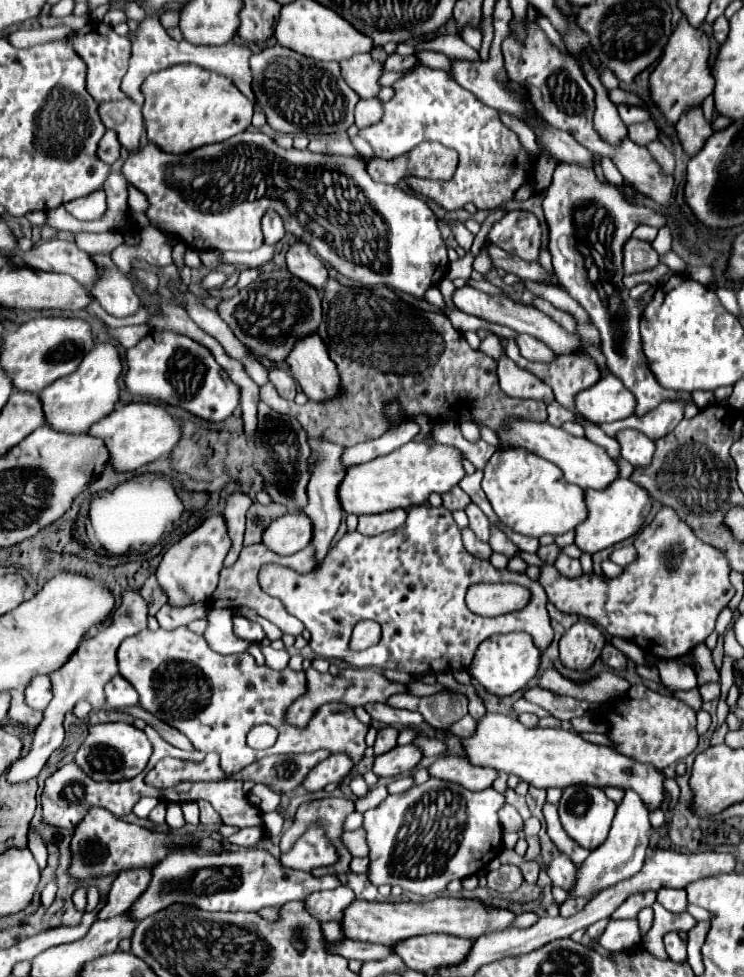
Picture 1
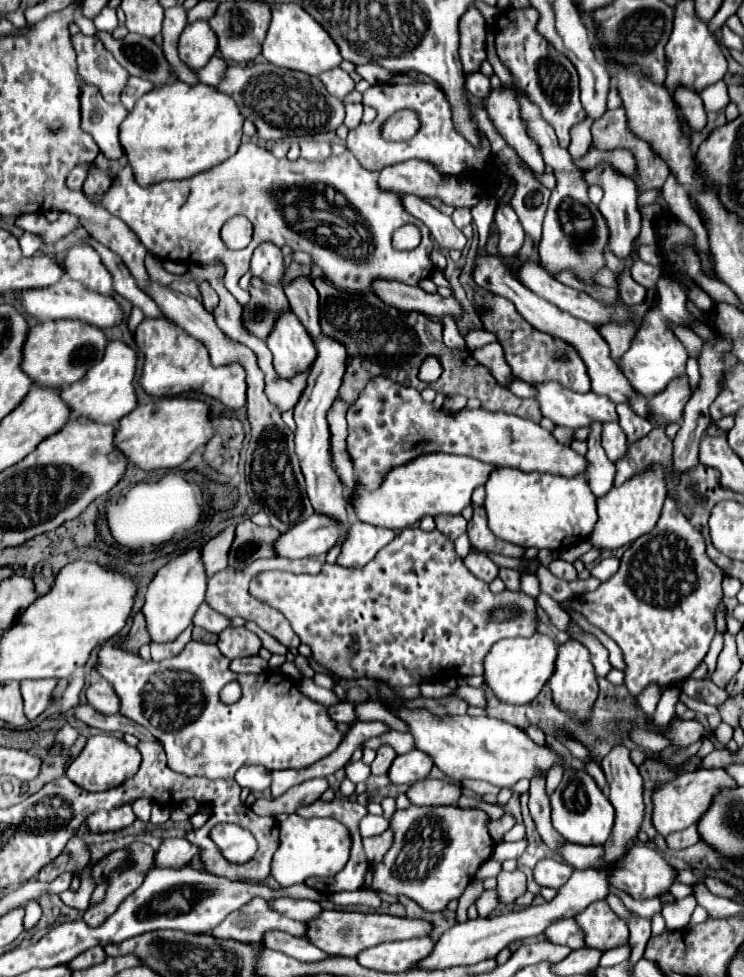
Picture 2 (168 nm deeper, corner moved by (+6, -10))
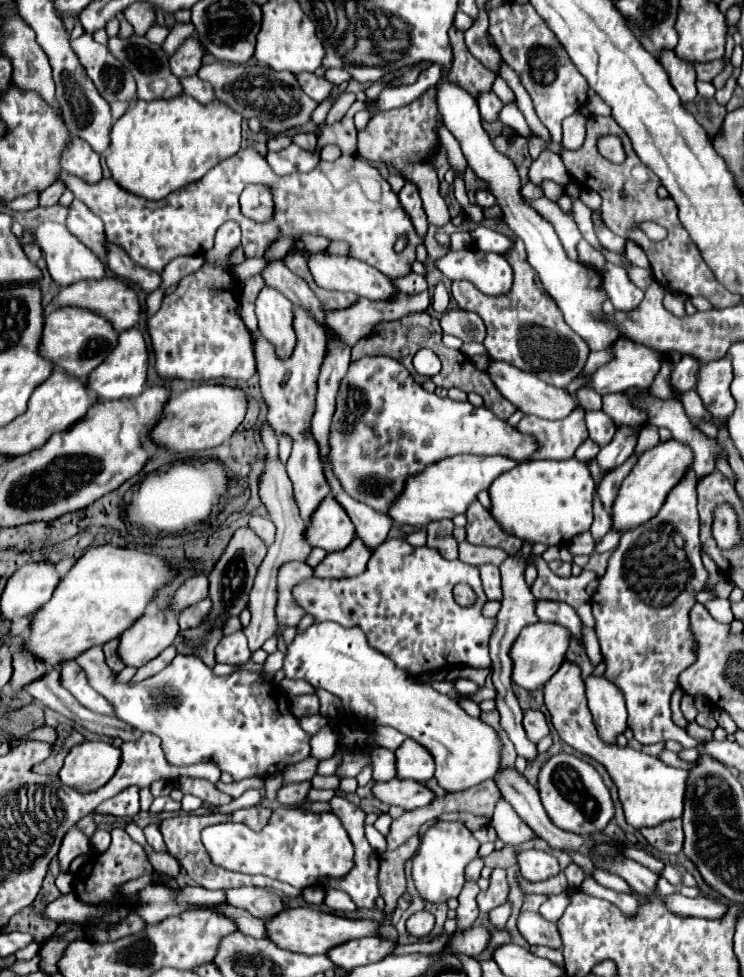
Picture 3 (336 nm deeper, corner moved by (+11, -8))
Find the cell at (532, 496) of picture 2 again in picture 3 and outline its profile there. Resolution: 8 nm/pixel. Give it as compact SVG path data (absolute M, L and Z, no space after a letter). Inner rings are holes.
M544 459L520 463L512 471L502 473L490 487L492 515L508 533L546 545L568 545L572 537L584 533L592 525L592 499L596 483L586 461Z

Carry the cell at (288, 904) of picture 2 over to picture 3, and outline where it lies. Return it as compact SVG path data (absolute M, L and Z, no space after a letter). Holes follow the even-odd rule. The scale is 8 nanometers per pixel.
M238 887L238 889L224 889L224 893L226 893L226 903L242 907L260 919L272 917L272 913L280 913L280 909L284 909L280 897L266 889Z

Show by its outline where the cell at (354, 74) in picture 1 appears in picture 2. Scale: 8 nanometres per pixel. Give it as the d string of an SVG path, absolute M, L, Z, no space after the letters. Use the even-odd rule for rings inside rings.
M341 67L329 69L325 73L319 75L319 79L325 83L327 91L331 95L335 95L337 99L345 99L353 89L355 89L355 81L351 79L351 75L347 71L343 71Z

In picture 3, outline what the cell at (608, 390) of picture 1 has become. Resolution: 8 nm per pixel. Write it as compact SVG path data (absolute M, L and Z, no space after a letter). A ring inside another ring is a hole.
M492 361L488 367L488 375L490 375L492 383L496 385L496 389L500 391L500 395L506 397L524 415L536 415L542 419L560 419L560 417L568 417L568 413L572 413L572 409L576 407L576 399L570 397L564 389L552 387L552 385L540 381L536 375L522 371L506 361Z

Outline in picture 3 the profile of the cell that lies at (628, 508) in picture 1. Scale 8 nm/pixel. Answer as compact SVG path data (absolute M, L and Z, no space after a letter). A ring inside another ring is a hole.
M668 439L664 443L658 443L650 451L646 451L636 461L636 465L632 467L628 477L624 479L620 493L614 501L614 507L612 507L614 529L628 531L628 529L634 529L634 527L650 521L660 511L660 507L664 505L668 493L682 481L686 471L692 467L692 461L694 461L692 449L688 445L676 441L676 439Z

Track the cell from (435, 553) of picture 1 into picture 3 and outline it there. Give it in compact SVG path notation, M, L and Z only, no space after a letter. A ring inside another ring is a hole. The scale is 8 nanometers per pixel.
M386 539L384 545L380 545L380 549L376 549L376 553L372 553L370 561L368 561L368 567L362 575L356 575L356 577L350 577L350 579L342 579L342 581L316 581L316 577L310 577L308 581L302 581L300 585L296 585L294 589L294 597L298 601L300 607L306 609L308 615L314 615L316 621L336 621L344 627L360 627L368 641L372 641L372 647L374 649L380 649L380 653L384 653L386 657L390 657L392 661L396 661L396 665L400 665L400 669L406 669L408 673L412 675L422 675L422 673L428 673L428 671L436 671L436 669L454 669L454 667L490 667L490 657L488 657L488 637L492 633L492 619L486 619L482 617L482 605L486 603L486 597L484 597L484 589L482 589L482 581L480 581L480 571L478 567L474 565L466 565L462 561L444 561L440 555L434 553L434 549L428 549L428 547L412 547L406 539ZM456 583L468 583L474 593L476 593L476 601L470 605L470 607L460 607L452 595L452 589Z

